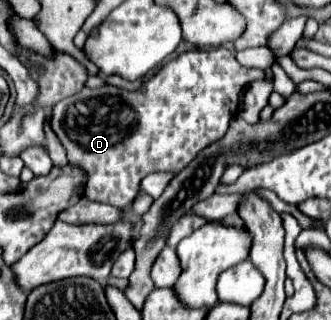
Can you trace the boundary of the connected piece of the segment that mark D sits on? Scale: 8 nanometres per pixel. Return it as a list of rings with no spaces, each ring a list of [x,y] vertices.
[[[225,47],[187,51],[163,65],[137,91],[123,91],[113,85],[103,85],[99,89],[83,87],[79,93],[53,105],[49,123],[67,151],[69,165],[79,167],[87,175],[83,197],[95,203],[123,209],[135,199],[143,177],[157,171],[179,173],[187,165],[187,161],[193,161],[203,147],[223,137],[229,121],[239,111],[239,93],[245,89],[245,85],[261,77],[265,77],[263,69],[243,67],[237,61],[235,51],[229,51]]]

